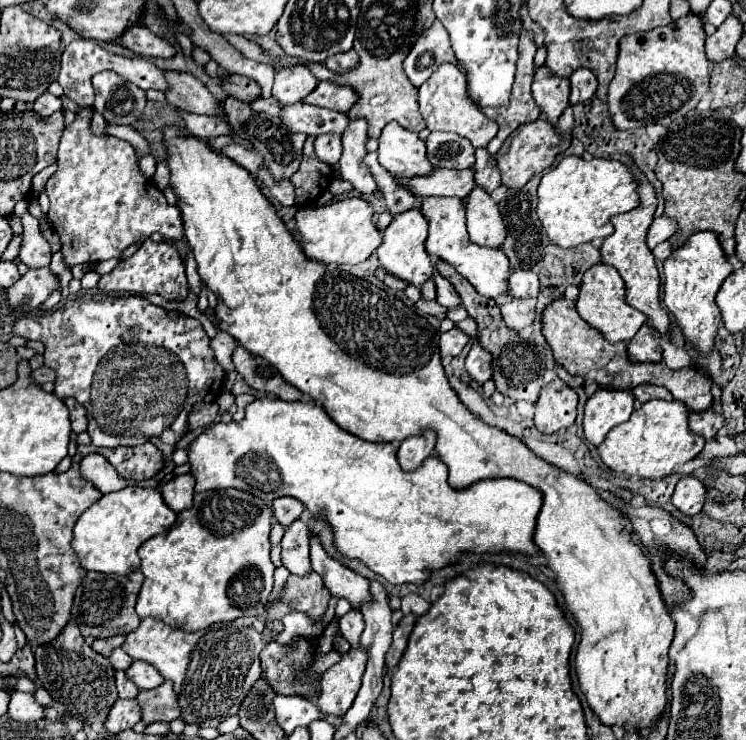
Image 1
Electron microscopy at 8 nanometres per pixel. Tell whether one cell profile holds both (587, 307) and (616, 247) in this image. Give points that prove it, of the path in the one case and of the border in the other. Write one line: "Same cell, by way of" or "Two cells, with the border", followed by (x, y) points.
Two cells, with the border (601, 262), (610, 267), (614, 266), (614, 269), (619, 271), (620, 277), (622, 277), (625, 283), (628, 305), (644, 313), (648, 323)

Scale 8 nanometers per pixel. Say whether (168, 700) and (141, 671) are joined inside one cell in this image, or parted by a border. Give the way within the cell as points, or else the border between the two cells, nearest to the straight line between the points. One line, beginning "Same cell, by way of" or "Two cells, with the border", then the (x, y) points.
Two cells, with the border (141, 690), (155, 689), (156, 687), (162, 685), (164, 681), (167, 680)

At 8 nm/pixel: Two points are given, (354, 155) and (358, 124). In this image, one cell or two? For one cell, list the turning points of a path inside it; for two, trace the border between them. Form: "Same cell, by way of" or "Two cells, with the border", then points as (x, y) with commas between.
Same cell, by way of (357, 140)

